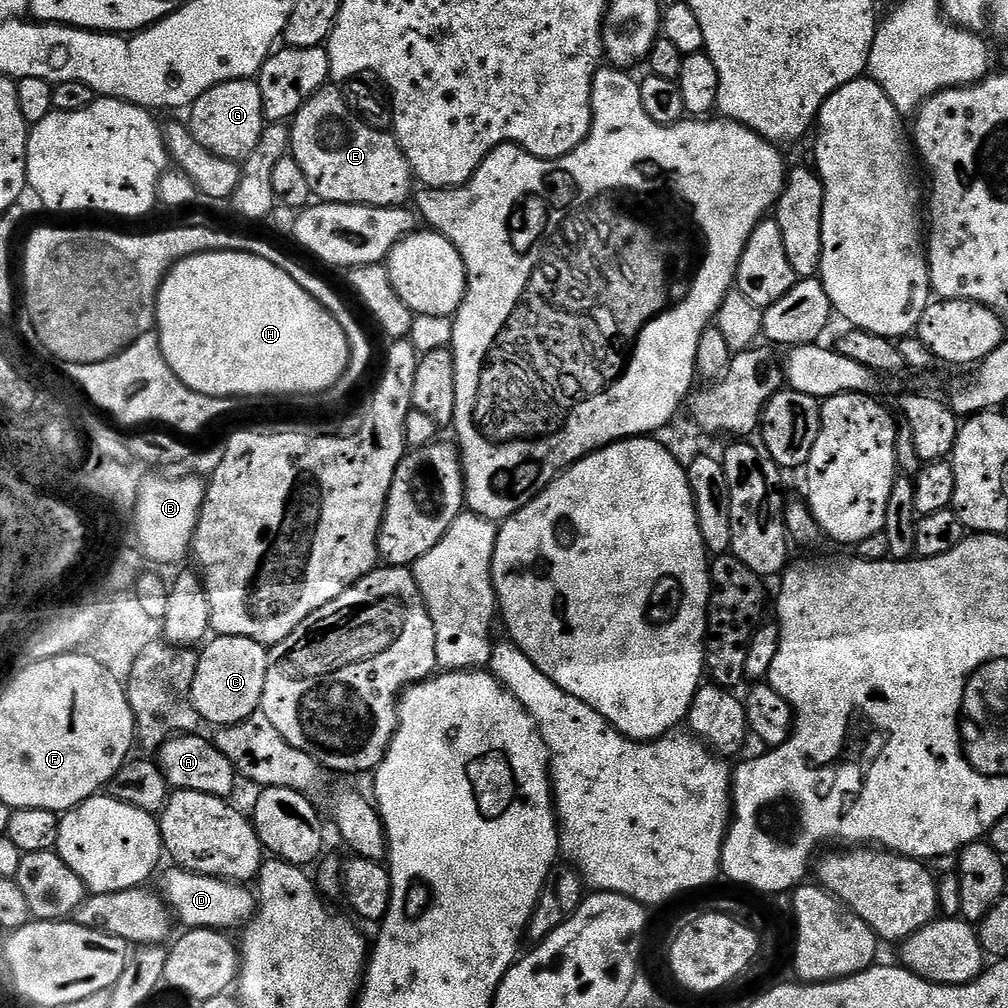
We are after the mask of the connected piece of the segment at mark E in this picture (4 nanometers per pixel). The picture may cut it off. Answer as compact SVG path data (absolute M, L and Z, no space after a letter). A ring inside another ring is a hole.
M321 90L311 96L296 111L290 124L290 155L296 159L298 166L302 166L302 174L306 174L306 179L310 182L313 197L326 204L361 204L371 208L398 208L407 205L413 195L414 177L412 167L404 157L395 135L391 131L379 132L378 129L363 124L352 113L352 108L344 101L342 93L328 91Z

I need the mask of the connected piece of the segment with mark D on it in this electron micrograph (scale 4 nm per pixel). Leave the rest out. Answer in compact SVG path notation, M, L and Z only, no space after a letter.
M179 866L169 867L169 872L161 871L159 895L163 896L173 917L189 928L215 928L217 930L243 929L252 919L258 900L251 887L240 882L219 880L216 876L199 876L196 872L186 872Z

